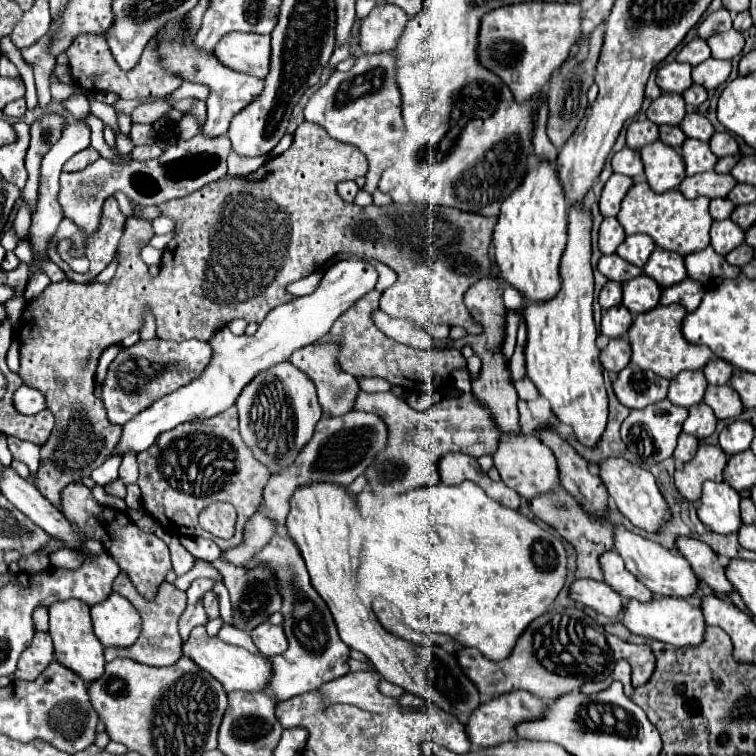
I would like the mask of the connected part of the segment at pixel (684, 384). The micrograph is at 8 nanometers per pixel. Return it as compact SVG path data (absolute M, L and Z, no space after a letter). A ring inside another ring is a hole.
M682 371L670 381L668 399L680 407L692 407L702 401L708 383L702 371Z

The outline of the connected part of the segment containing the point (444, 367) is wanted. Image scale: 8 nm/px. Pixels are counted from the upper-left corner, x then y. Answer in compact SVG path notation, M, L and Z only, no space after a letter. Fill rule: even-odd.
M376 289L366 293L360 301L356 301L348 311L344 311L336 319L328 337L322 337L320 341L316 341L318 345L338 343L340 347L338 363L346 373L350 373L356 379L382 377L390 381L392 385L400 386L408 391L418 391L422 385L428 385L428 383L446 383L454 369L466 367L466 359L454 347L422 351L408 345L400 345L392 341L390 337L386 337L372 321L372 311L376 311L378 299L380 299L380 293Z

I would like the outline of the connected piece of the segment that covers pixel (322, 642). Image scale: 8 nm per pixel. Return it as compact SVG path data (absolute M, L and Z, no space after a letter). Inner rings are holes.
M276 533L262 551L250 559L244 569L256 569L258 565L264 565L272 569L278 591L282 593L282 611L284 611L284 623L288 623L288 651L284 655L272 657L274 675L268 685L268 693L272 693L278 701L296 697L300 693L308 693L318 689L322 683L334 681L350 671L348 657L350 649L340 641L338 631L334 627L334 621L330 617L330 609L326 609L322 597L314 593L314 587L310 583L306 565L302 561L302 555L298 553L298 547L294 547L294 541L288 535Z

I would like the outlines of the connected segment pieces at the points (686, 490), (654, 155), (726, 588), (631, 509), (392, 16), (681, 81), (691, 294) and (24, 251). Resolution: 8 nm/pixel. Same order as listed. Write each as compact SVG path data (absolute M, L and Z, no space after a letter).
M700 445L696 457L682 463L674 473L674 483L678 493L688 501L698 501L702 495L704 481L722 481L722 471L726 467L728 455L714 445Z
M654 141L642 147L640 155L646 169L646 181L656 193L678 189L686 177L686 169L682 157L670 145Z
M680 537L678 539L678 551L682 553L684 559L692 565L694 573L712 587L712 591L728 595L734 591L730 581L726 579L726 567L722 565L720 557L702 541L690 539L690 537Z
M618 457L618 459L606 459L600 465L600 479L604 481L610 497L614 499L616 507L620 509L620 513L624 517L630 519L632 525L636 525L638 529L644 529L646 533L660 533L660 529L672 519L670 507L666 503L666 499L662 497L654 475L638 465L628 463L626 459Z
M378 5L360 25L360 49L364 53L384 53L396 47L408 15L394 5Z
M666 63L658 69L656 75L656 83L662 91L670 91L670 93L682 93L692 85L692 77L690 77L692 65L688 63Z
M686 277L684 281L662 289L660 305L670 305L670 303L680 303L686 307L686 311L696 311L700 301L704 297L704 287L698 285L698 281Z
M26 235L26 237L22 239L22 241L19 241L17 243L16 249L14 249L14 253L21 261L25 262L28 265L29 268L28 280L29 280L31 277L30 269L33 261L33 256L29 244L29 235Z

